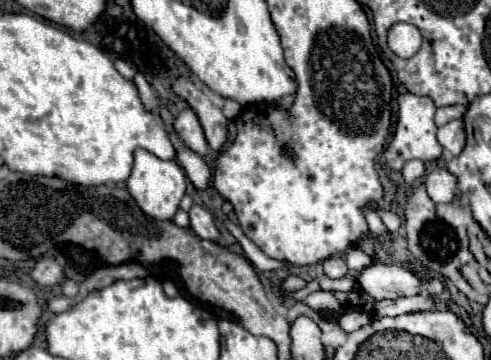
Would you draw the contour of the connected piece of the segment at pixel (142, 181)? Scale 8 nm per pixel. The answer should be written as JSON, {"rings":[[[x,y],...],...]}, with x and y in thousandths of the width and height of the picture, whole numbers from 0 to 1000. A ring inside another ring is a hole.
{"rings":[[[281,414],[273,425],[273,469],[269,486],[257,503],[257,519],[265,531],[265,542],[273,547],[273,558],[281,564],[281,575],[314,608],[326,614],[346,614],[363,575],[367,575],[367,553],[379,536],[379,481],[371,475],[371,464],[358,447],[330,447],[322,436],[314,436],[310,425]]]}

